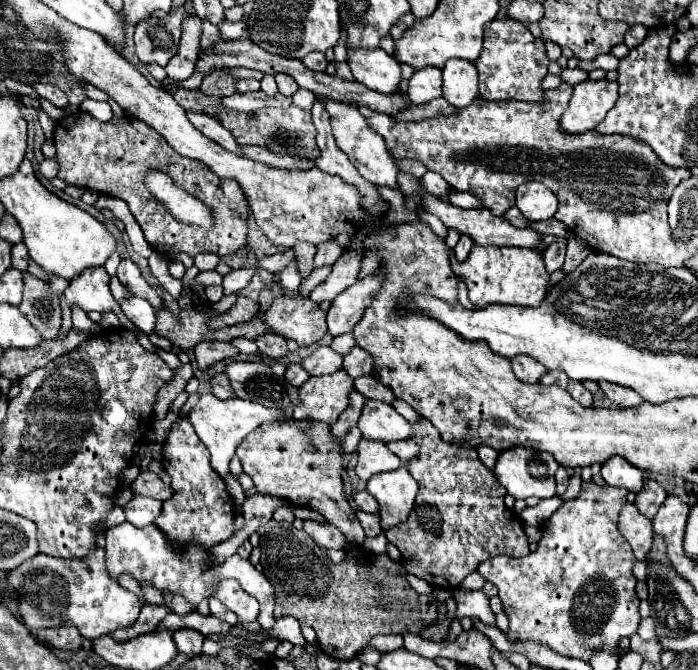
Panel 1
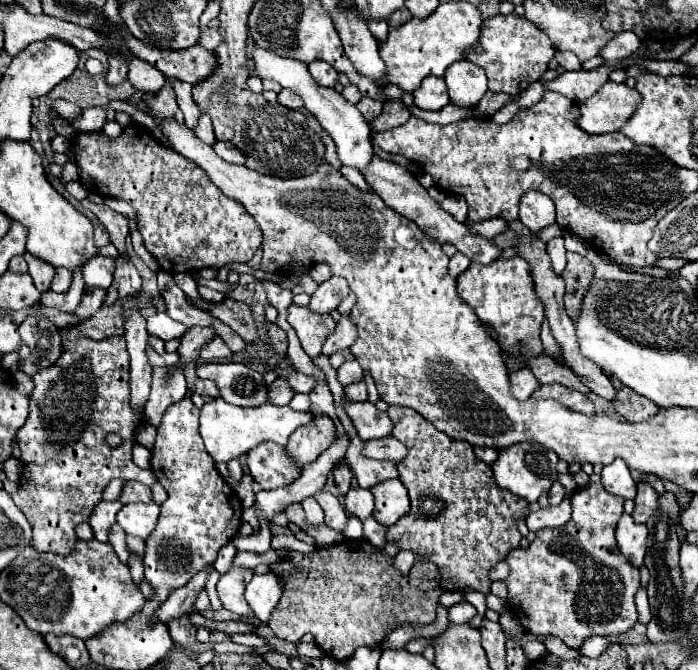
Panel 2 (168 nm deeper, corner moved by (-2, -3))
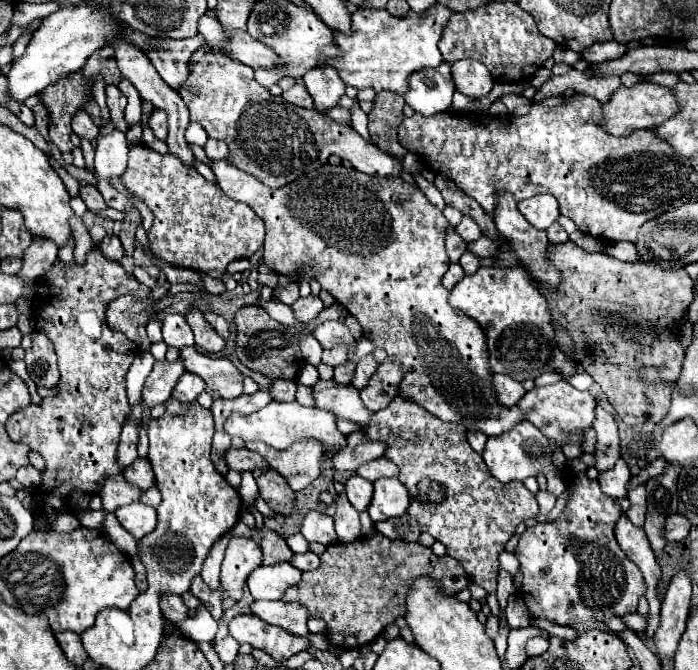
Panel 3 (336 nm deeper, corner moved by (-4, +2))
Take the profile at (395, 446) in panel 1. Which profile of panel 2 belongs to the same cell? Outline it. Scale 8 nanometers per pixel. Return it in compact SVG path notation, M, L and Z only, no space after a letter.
M379 438L379 440L367 440L365 442L365 456L379 458L379 460L405 460L407 446L401 444L397 438Z

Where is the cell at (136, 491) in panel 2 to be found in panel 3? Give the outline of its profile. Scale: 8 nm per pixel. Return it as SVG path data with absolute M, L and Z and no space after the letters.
M115 475L111 479L107 479L107 483L99 489L99 497L103 501L103 509L105 511L115 511L121 505L129 505L133 501L139 501L141 491L137 487L131 487L123 475Z

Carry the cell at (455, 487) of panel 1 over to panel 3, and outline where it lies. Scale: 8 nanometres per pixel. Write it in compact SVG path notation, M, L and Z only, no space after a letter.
M395 397L385 409L373 413L371 423L363 429L367 433L367 439L371 441L383 441L387 445L385 457L391 459L399 467L399 481L409 491L409 509L407 513L413 515L421 529L433 535L437 541L441 541L447 547L447 555L455 557L465 573L469 575L471 583L481 585L487 591L487 603L493 615L499 617L499 603L495 595L497 587L497 571L499 571L499 553L503 551L505 543L513 537L515 527L525 521L533 519L539 513L535 495L523 485L523 483L499 483L489 469L485 467L485 461L479 453L471 449L465 437L465 427L459 423L445 423L431 415L427 409L419 407L415 401Z

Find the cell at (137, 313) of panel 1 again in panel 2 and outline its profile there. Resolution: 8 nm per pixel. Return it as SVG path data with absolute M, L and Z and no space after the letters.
M153 312L147 318L147 332L151 336L157 336L161 340L173 340L173 338L181 338L187 332L185 324L179 324L175 320L171 320L165 312Z

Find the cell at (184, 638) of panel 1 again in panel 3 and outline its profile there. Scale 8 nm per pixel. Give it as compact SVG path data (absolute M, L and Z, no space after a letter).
M163 593L159 605L161 605L163 615L165 615L171 623L179 623L179 621L183 621L183 619L187 617L187 607L183 605L183 601L181 601L179 595Z

